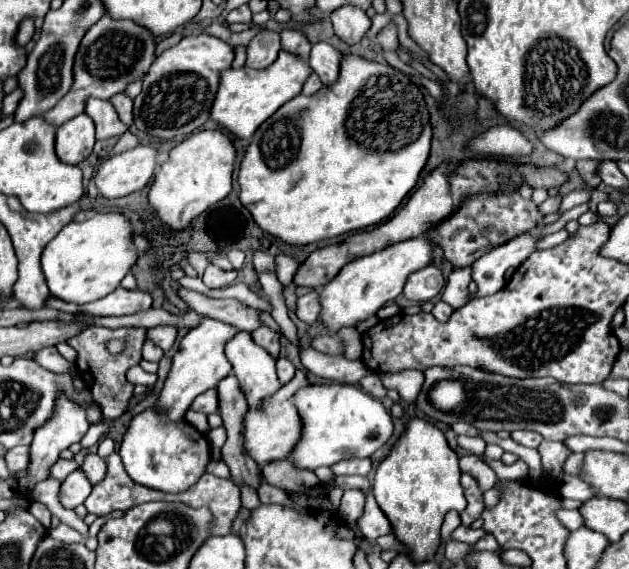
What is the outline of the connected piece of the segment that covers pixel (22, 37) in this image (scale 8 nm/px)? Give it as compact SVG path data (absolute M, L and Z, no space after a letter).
M30 18L30 20L24 20L20 24L20 30L16 34L16 42L22 44L22 46L26 46L32 40L32 36L34 36L34 20Z

